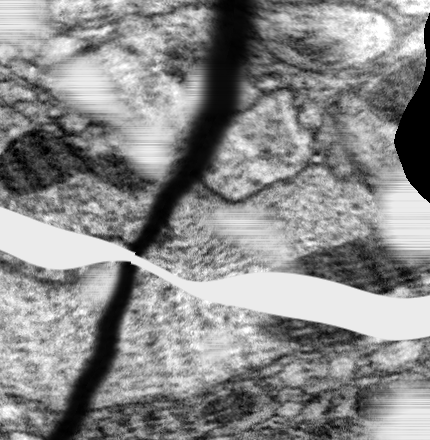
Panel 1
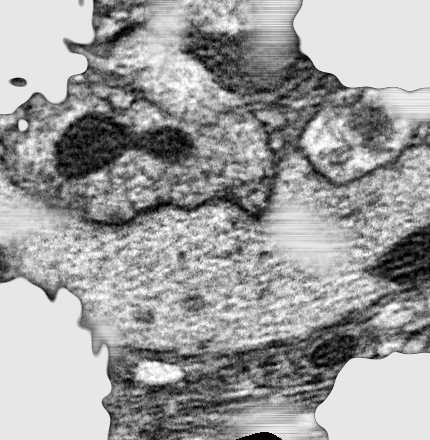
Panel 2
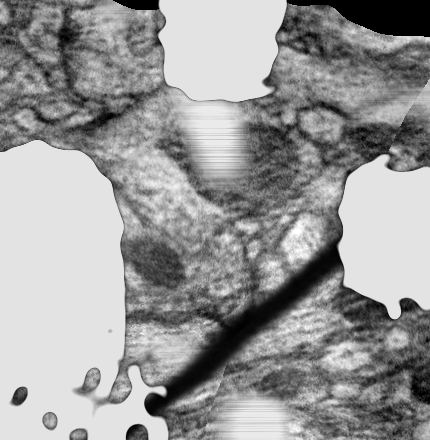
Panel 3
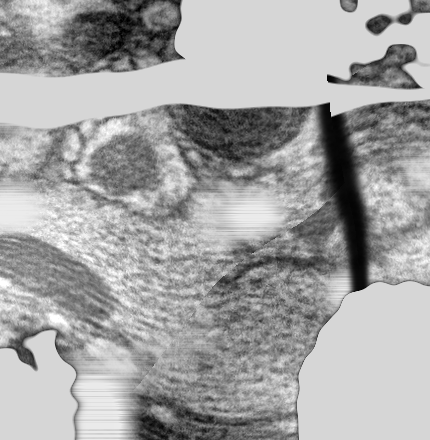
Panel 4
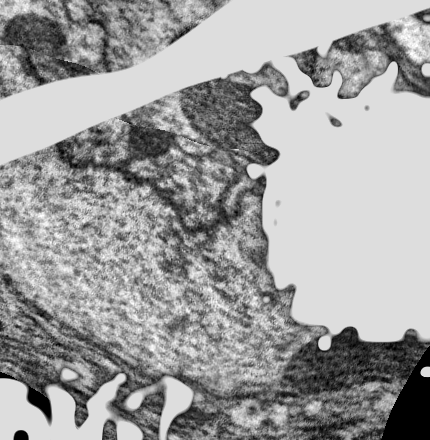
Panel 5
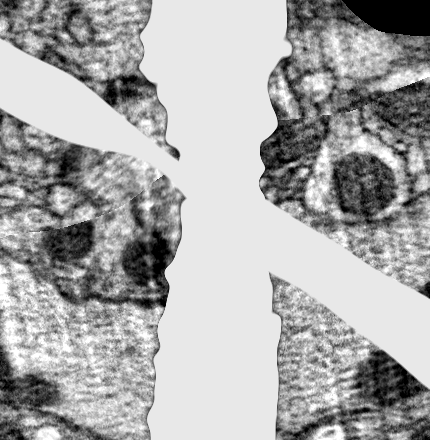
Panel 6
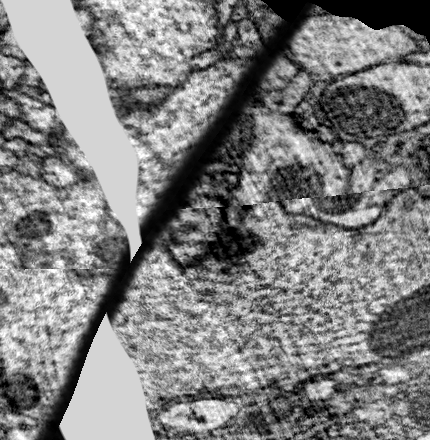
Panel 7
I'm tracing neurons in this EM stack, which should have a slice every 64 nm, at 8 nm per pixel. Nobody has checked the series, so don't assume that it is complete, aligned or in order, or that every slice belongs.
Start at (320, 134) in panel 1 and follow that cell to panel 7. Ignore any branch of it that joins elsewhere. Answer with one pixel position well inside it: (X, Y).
(354, 153)

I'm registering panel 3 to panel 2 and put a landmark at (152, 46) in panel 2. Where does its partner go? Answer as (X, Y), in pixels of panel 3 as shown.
(125, 137)

